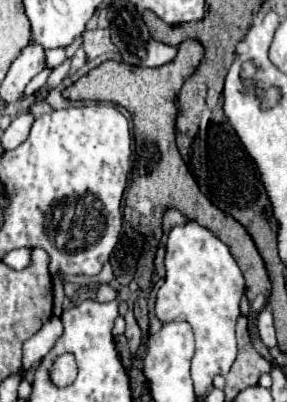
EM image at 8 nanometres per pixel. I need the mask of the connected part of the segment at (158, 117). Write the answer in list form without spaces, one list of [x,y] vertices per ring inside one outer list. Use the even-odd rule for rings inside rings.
[[[185,40],[183,44],[179,44],[177,48],[177,56],[173,62],[167,62],[165,66],[157,66],[157,68],[141,68],[141,66],[129,66],[129,64],[123,64],[123,62],[115,62],[115,60],[105,60],[103,64],[99,64],[97,68],[89,70],[85,76],[81,76],[77,82],[73,82],[71,86],[67,86],[63,90],[63,96],[67,100],[105,100],[105,102],[113,102],[113,104],[121,104],[123,108],[127,108],[127,112],[131,114],[133,118],[133,136],[135,136],[135,171],[132,171],[133,175],[131,184],[129,186],[128,196],[129,198],[136,197],[135,208],[140,215],[140,219],[135,217],[133,210],[127,208],[127,218],[124,215],[124,220],[130,222],[132,227],[140,232],[145,237],[145,246],[143,255],[140,256],[137,264],[137,274],[135,274],[135,280],[141,288],[147,288],[151,284],[151,274],[154,273],[154,257],[156,250],[159,246],[159,238],[162,235],[162,218],[163,212],[167,208],[177,208],[179,212],[183,212],[187,218],[199,222],[201,226],[209,228],[213,234],[217,234],[231,250],[231,254],[235,256],[239,268],[243,270],[243,276],[245,276],[245,282],[247,282],[247,298],[249,302],[257,302],[261,298],[267,298],[269,296],[269,290],[271,290],[271,282],[269,282],[269,276],[267,276],[267,270],[265,270],[265,264],[263,264],[263,258],[253,242],[253,238],[249,236],[249,232],[229,214],[221,212],[217,206],[211,204],[211,200],[199,190],[195,178],[191,176],[189,168],[185,166],[177,146],[171,146],[175,142],[175,118],[177,118],[177,92],[179,88],[183,86],[185,78],[193,74],[193,70],[197,68],[197,64],[201,62],[203,58],[203,44],[199,40]]]

